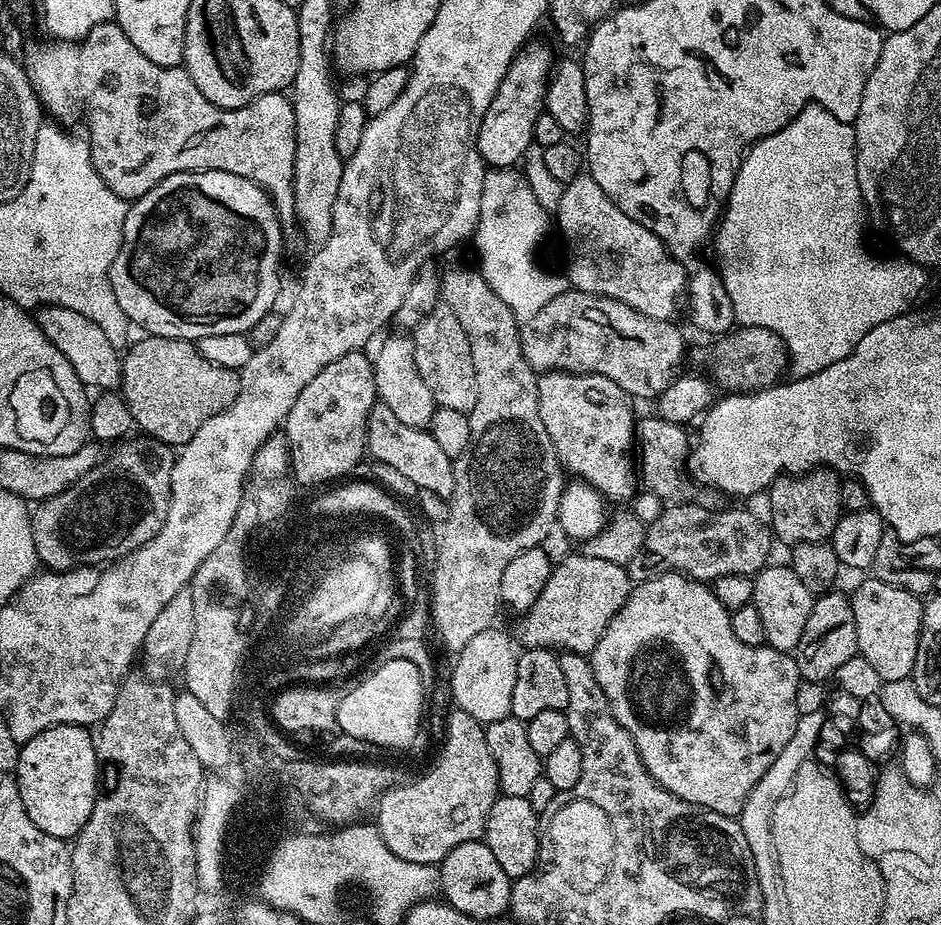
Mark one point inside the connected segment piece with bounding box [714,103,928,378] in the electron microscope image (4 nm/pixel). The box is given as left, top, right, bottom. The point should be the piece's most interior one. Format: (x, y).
(793, 258)

